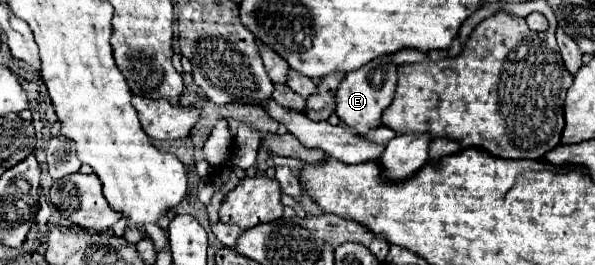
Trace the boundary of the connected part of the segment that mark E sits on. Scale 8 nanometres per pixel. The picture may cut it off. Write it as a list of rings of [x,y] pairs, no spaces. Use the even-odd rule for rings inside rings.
[[[389,55],[373,59],[355,71],[349,71],[335,95],[335,115],[345,125],[353,127],[359,135],[367,135],[369,129],[383,125],[381,115],[393,101],[395,83],[397,83],[397,65],[391,63]]]

